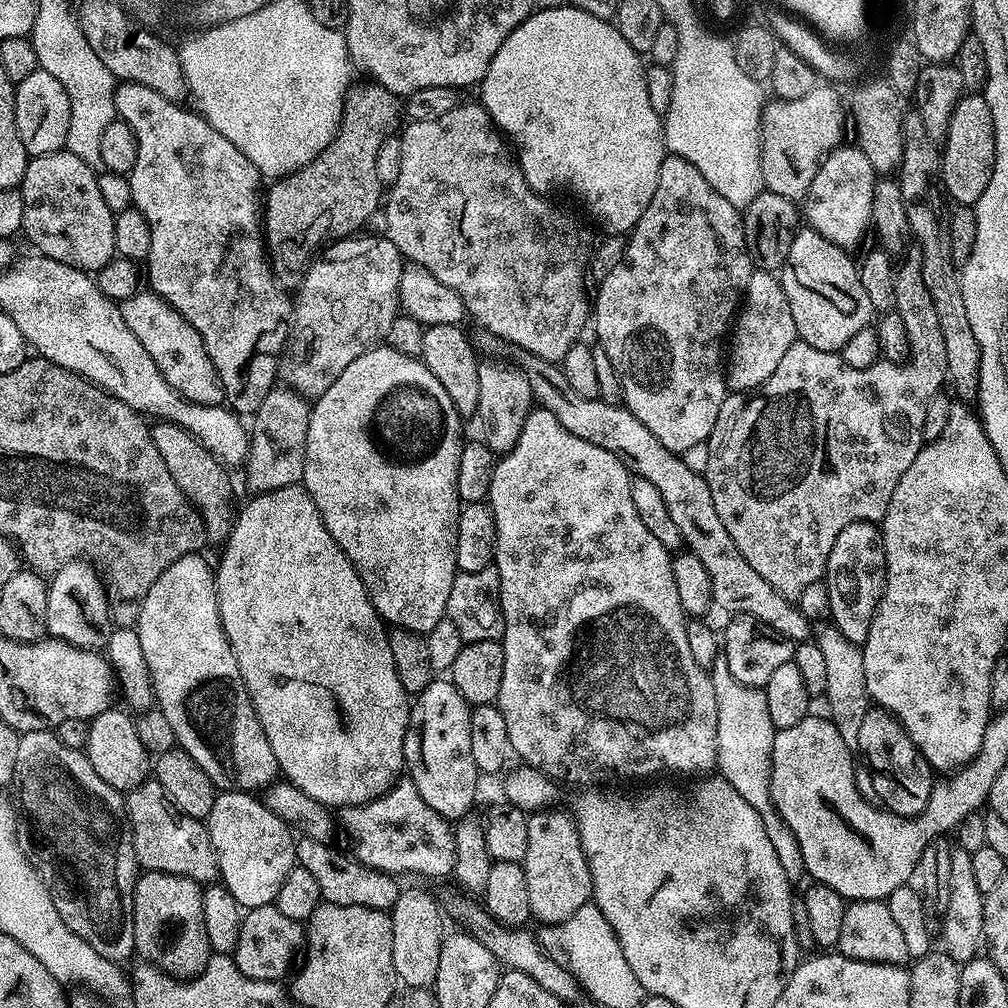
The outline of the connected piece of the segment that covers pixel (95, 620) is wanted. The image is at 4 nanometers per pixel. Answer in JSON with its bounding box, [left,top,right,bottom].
[42,561,114,649]

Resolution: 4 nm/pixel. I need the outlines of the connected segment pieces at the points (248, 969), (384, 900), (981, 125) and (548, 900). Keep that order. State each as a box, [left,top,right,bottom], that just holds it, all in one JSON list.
[[232,903,305,981],[296,835,401,912],[940,94,994,206],[522,806,593,926]]

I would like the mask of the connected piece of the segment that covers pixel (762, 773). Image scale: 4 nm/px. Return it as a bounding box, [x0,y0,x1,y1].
[710,650,805,882]

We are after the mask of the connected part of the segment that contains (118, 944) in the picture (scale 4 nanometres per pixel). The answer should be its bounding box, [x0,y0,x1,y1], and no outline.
[12,730,138,962]

